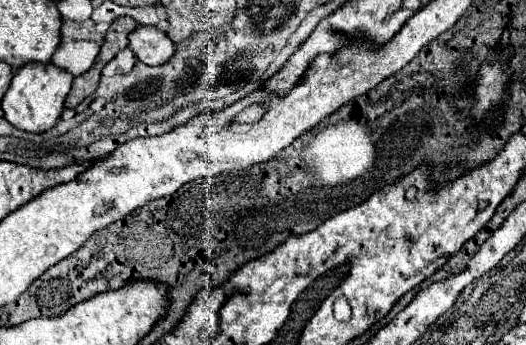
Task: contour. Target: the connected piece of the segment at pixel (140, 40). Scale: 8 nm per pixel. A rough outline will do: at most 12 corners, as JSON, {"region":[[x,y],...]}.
{"region":[[138,25],[128,47],[138,61],[162,65],[174,55],[164,31]]}

